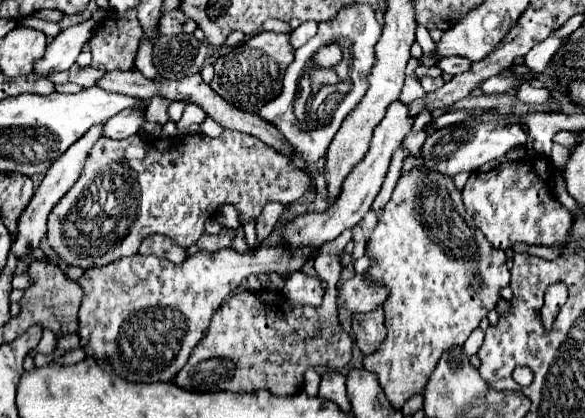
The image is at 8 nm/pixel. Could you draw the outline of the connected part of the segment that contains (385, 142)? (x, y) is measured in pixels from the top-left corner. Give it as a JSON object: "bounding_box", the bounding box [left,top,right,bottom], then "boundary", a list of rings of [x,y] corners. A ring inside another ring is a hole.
{"bounding_box":[282,101,414,249],"boundary":[[[394,101],[388,107],[384,119],[374,129],[374,137],[372,137],[372,145],[370,145],[368,155],[346,177],[346,181],[342,185],[344,189],[340,193],[340,197],[336,199],[336,203],[330,205],[324,213],[306,213],[306,215],[298,215],[292,221],[288,221],[284,225],[282,245],[290,247],[290,249],[298,249],[298,247],[306,247],[306,245],[318,247],[318,245],[324,245],[326,241],[336,239],[344,229],[354,227],[370,211],[372,201],[376,199],[376,195],[384,183],[384,177],[388,173],[392,155],[396,149],[402,147],[406,135],[412,131],[412,125],[414,125],[414,117],[408,115],[408,105],[404,101]]]}

